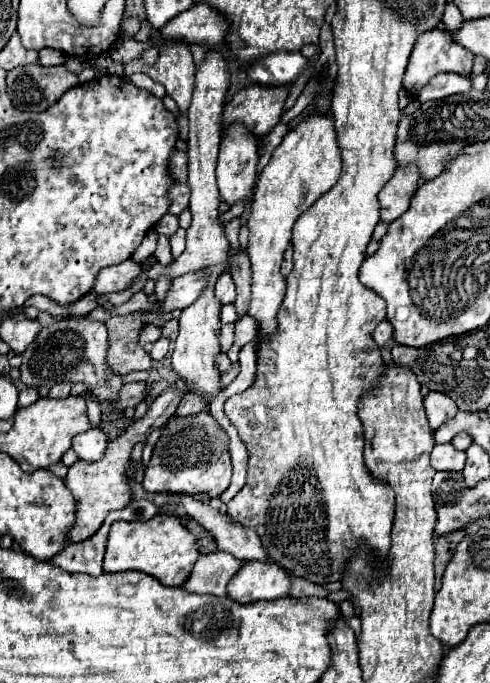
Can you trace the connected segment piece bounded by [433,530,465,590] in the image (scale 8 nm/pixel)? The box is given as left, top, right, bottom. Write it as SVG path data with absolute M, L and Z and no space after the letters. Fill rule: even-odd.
M451 532L451 534L443 534L443 536L433 536L433 546L435 546L435 588L441 588L441 578L445 572L445 566L449 564L457 544L463 540L465 532Z

